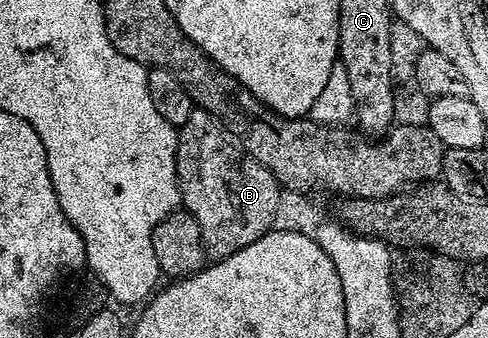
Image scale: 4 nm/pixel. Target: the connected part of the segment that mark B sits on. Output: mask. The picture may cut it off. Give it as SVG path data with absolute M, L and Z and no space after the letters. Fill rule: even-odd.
M197 108L188 116L188 120L184 121L182 126L177 127L178 143L176 144L176 176L178 177L178 192L180 195L181 205L196 220L196 224L200 228L200 236L202 237L201 247L205 257L210 260L225 260L233 256L236 252L243 250L248 244L252 244L256 240L260 240L260 236L264 236L273 227L274 213L276 212L278 200L280 197L280 183L275 178L273 172L269 170L265 164L257 162L256 159L247 156L243 150L239 150L237 145L224 133L221 126L215 122L212 115Z

